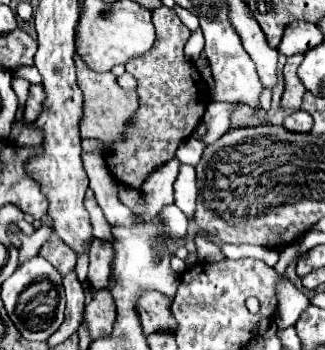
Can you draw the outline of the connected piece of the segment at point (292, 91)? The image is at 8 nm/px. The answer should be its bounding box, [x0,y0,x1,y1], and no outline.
[280,54,306,110]

